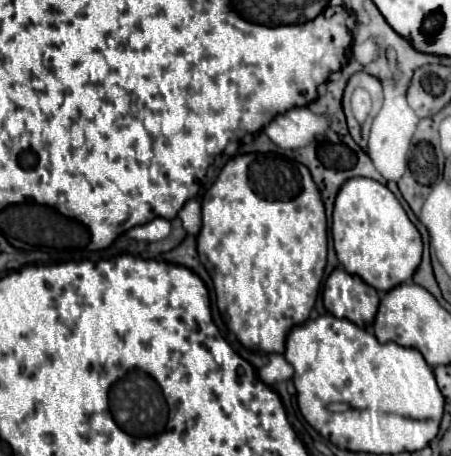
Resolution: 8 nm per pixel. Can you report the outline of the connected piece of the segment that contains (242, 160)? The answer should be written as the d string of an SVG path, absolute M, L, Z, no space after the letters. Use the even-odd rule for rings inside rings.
M273 152L231 158L203 196L203 226L197 236L197 252L213 278L219 312L239 342L255 352L283 354L287 332L309 318L327 264L327 218L309 170Z

